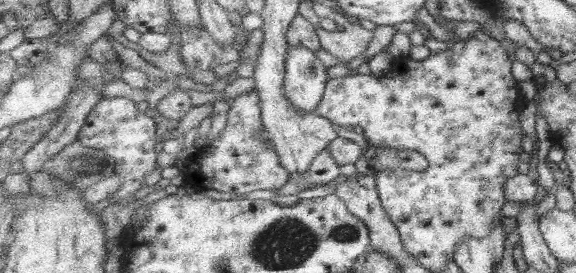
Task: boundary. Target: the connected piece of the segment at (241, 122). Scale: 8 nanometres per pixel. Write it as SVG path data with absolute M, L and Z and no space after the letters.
M253 89L236 97L226 115L226 126L212 144L181 165L185 186L193 190L212 189L244 196L255 190L277 190L289 184L289 170L281 164L274 145L261 135L265 126L259 92Z

